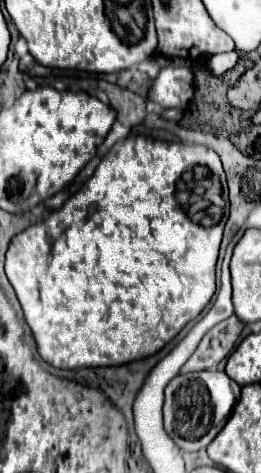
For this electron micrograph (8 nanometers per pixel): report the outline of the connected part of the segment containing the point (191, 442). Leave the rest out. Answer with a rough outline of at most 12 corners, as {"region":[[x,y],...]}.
{"region":[[224,371],[178,375],[164,429],[200,451],[226,425],[238,383]]}

